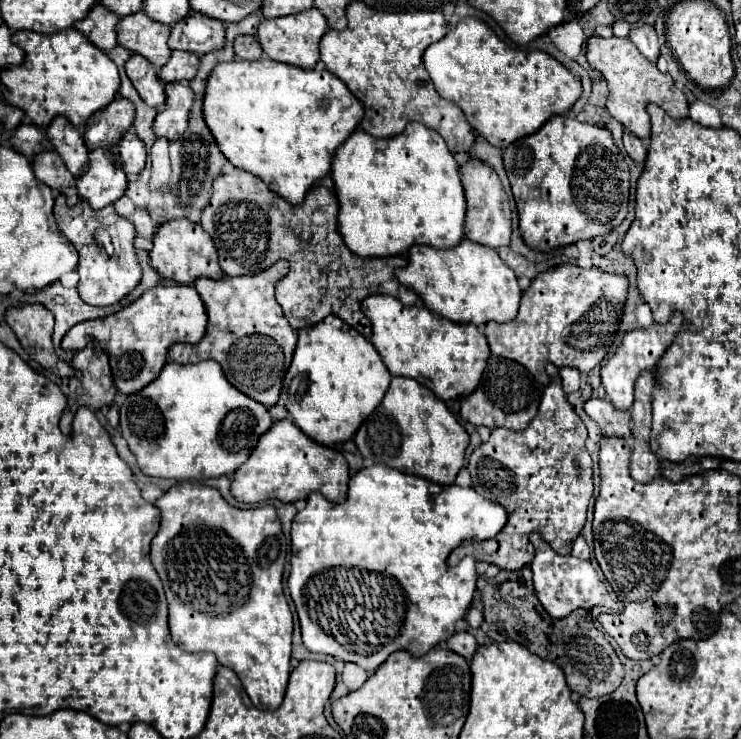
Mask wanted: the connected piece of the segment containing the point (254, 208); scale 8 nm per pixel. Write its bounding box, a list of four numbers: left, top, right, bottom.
[199,170,407,336]

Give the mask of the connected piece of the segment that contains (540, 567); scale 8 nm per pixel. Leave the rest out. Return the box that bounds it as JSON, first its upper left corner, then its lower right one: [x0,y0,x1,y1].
[531,534,609,618]

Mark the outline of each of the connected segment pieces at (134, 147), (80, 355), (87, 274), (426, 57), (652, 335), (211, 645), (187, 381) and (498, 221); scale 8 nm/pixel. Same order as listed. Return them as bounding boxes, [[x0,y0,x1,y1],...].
[[113,130,145,176],[71,344,93,372],[55,196,141,306],[423,18,581,148],[601,314,683,410],[151,482,293,710],[121,360,273,480],[461,158,511,248]]

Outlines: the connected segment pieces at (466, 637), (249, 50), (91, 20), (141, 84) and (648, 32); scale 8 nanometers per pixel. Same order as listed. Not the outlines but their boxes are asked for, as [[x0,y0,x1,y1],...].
[[447,632,477,662],[235,36,263,60],[73,4,119,52],[125,54,165,108],[629,24,659,62]]

